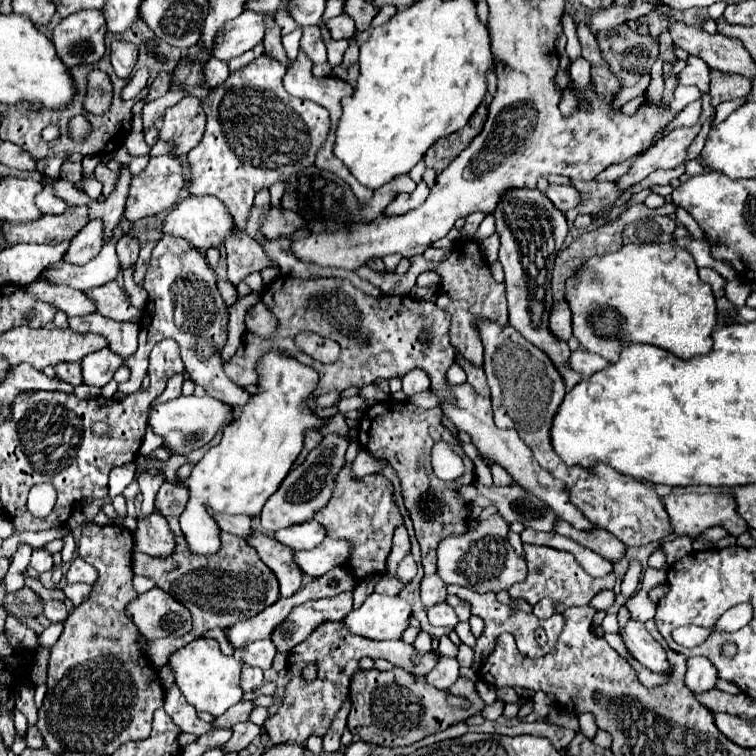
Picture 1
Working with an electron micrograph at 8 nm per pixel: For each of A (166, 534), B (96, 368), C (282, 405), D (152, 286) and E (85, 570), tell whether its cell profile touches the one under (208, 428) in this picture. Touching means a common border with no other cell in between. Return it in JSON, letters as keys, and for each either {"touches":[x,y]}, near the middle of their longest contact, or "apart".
{"A":"apart","B":"apart","C":{"touches":[230,421]},"D":{"touches":[221,401]},"E":"apart"}

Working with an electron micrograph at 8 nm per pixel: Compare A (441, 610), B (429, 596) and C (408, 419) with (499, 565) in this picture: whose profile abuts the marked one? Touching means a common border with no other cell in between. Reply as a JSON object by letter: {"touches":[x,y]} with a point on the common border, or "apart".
{"A":"apart","B":{"touches":[442,579]},"C":{"touches":[437,546]}}

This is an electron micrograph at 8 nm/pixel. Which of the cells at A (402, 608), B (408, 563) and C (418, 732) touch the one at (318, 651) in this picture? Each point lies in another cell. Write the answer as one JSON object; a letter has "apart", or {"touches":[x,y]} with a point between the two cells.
{"A":{"touches":[366,637]},"B":"apart","C":{"touches":[410,671]}}

